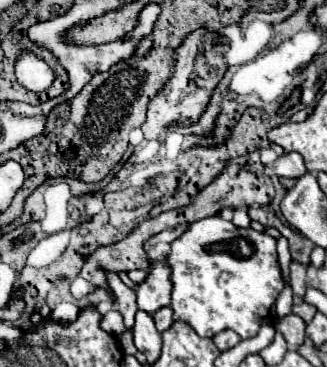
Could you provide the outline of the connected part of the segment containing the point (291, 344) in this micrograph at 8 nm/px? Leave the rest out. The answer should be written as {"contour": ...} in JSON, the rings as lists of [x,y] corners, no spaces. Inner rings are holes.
{"contour":[[[288,314],[284,318],[278,318],[274,326],[284,336],[290,350],[296,350],[300,344],[304,344],[304,340],[306,340],[306,332],[304,332],[306,324],[304,324],[304,320],[300,316]]]}

